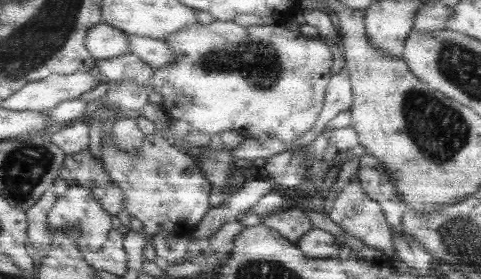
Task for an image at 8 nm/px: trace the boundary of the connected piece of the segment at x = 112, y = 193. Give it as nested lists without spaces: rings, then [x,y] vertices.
[[[89,149],[73,156],[67,155],[60,178],[71,187],[81,186],[92,190],[102,207],[112,215],[117,216],[122,209],[127,210],[124,188],[114,182],[106,171],[103,158],[96,158]]]

